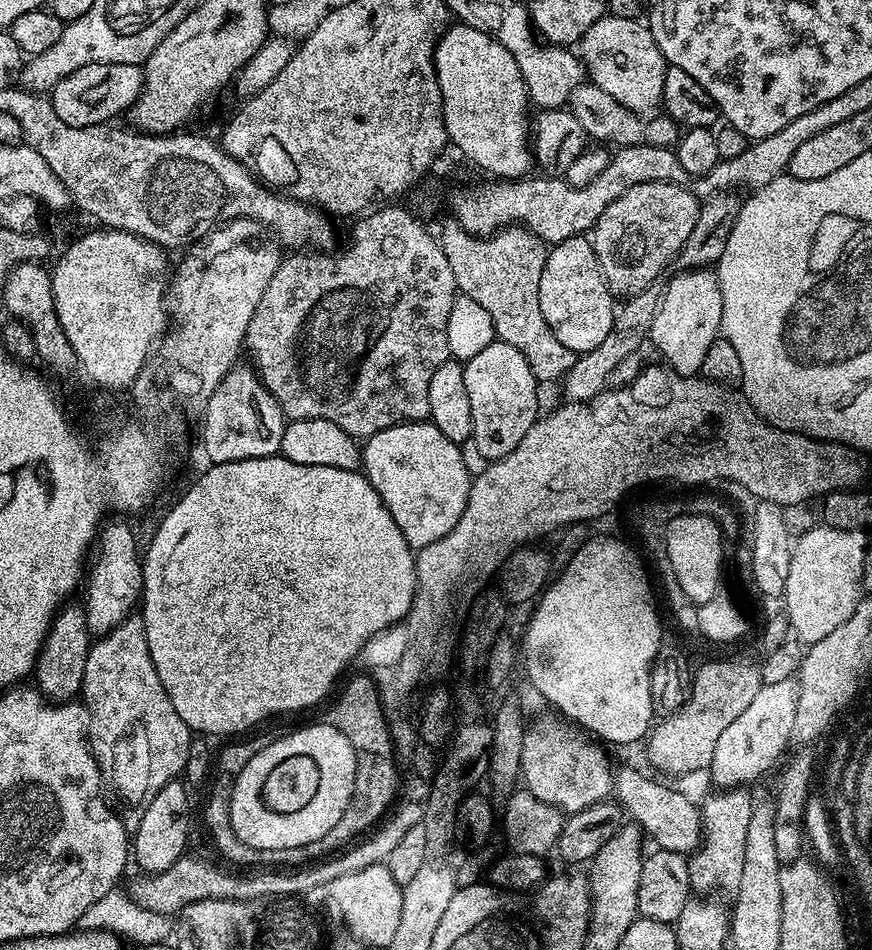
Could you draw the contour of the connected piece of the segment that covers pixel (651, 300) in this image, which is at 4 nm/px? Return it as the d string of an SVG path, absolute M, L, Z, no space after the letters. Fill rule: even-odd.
M655 287L647 288L642 290L638 294L627 297L623 301L624 304L617 307L614 311L614 322L610 326L610 334L606 334L605 340L602 342L602 346L598 346L594 350L583 353L579 358L576 359L574 364L570 366L570 370L563 378L562 387L564 387L564 392L569 401L572 402L583 402L585 400L590 400L592 397L596 396L598 393L605 391L606 385L609 383L608 375L611 377L615 373L617 365L620 364L622 358L626 354L637 351L641 346L640 343L645 343L646 337L652 331L652 323L654 322L654 314L656 313L656 307L660 305L661 293L657 291Z

